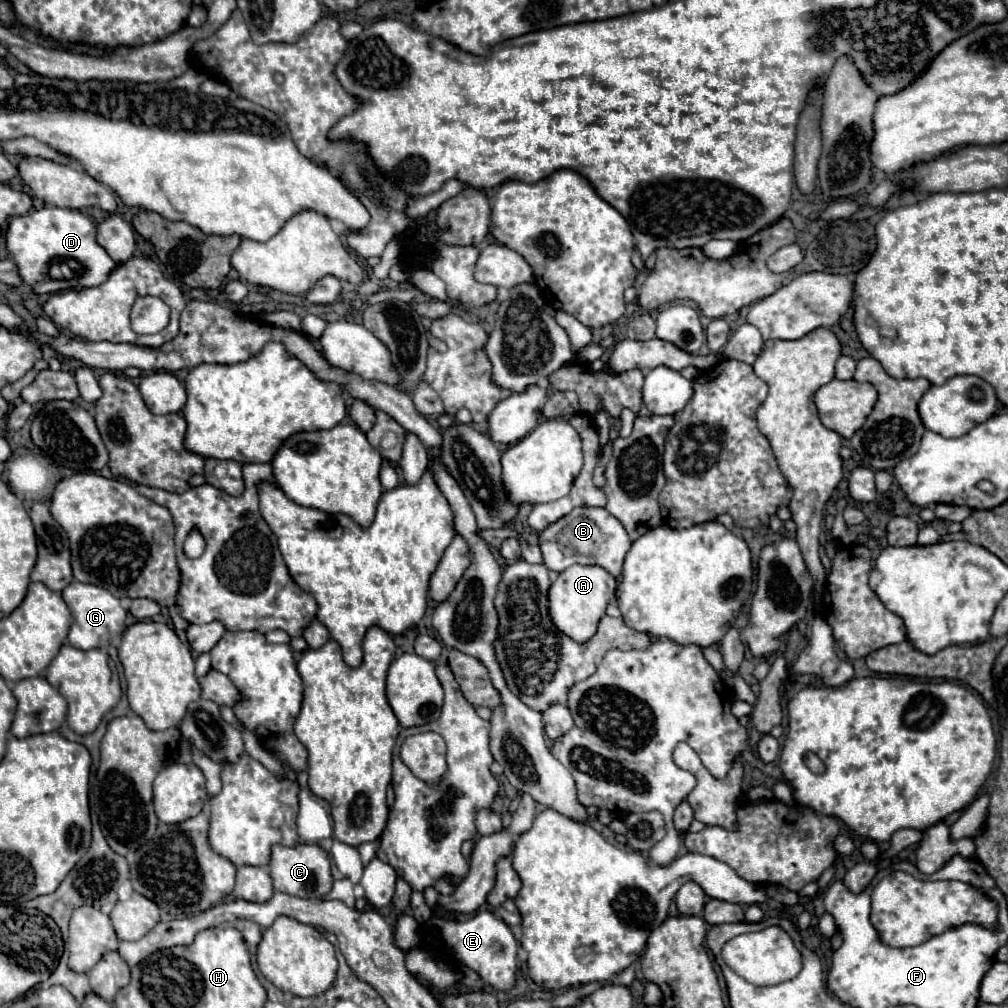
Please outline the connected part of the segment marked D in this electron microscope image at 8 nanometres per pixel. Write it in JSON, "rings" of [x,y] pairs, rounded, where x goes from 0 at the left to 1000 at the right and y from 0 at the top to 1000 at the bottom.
{"rings":[[[42,205],[22,215],[14,215],[8,223],[6,245],[18,263],[22,277],[36,291],[56,291],[65,287],[83,287],[101,283],[115,261],[95,239],[95,221],[79,207]]]}

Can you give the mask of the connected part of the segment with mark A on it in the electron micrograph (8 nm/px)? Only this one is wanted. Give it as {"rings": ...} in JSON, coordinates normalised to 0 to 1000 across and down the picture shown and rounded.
{"rings":[[[567,561],[565,564],[558,566],[554,574],[546,580],[546,612],[550,620],[563,632],[569,632],[569,636],[583,636],[591,628],[591,620],[601,608],[601,600],[609,592],[609,586],[611,574],[605,568],[601,568],[601,564],[593,561]]]}

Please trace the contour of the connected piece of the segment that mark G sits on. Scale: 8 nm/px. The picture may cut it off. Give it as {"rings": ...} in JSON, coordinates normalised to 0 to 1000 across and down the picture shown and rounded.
{"rings":[[[71,576],[62,586],[62,594],[67,600],[71,614],[73,614],[69,628],[67,628],[67,638],[71,642],[75,642],[75,644],[101,644],[101,642],[107,642],[109,638],[115,638],[119,634],[119,630],[123,628],[125,606],[119,600],[119,594],[113,592],[109,586],[95,582],[95,580]]]}

